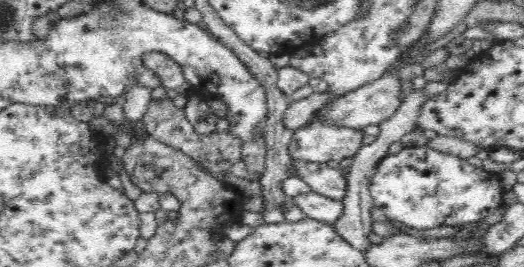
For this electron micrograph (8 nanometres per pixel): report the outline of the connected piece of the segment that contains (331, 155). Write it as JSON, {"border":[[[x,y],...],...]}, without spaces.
{"border":[[[318,118],[295,130],[289,154],[295,161],[328,163],[355,157],[363,146],[364,130],[320,122]]]}

